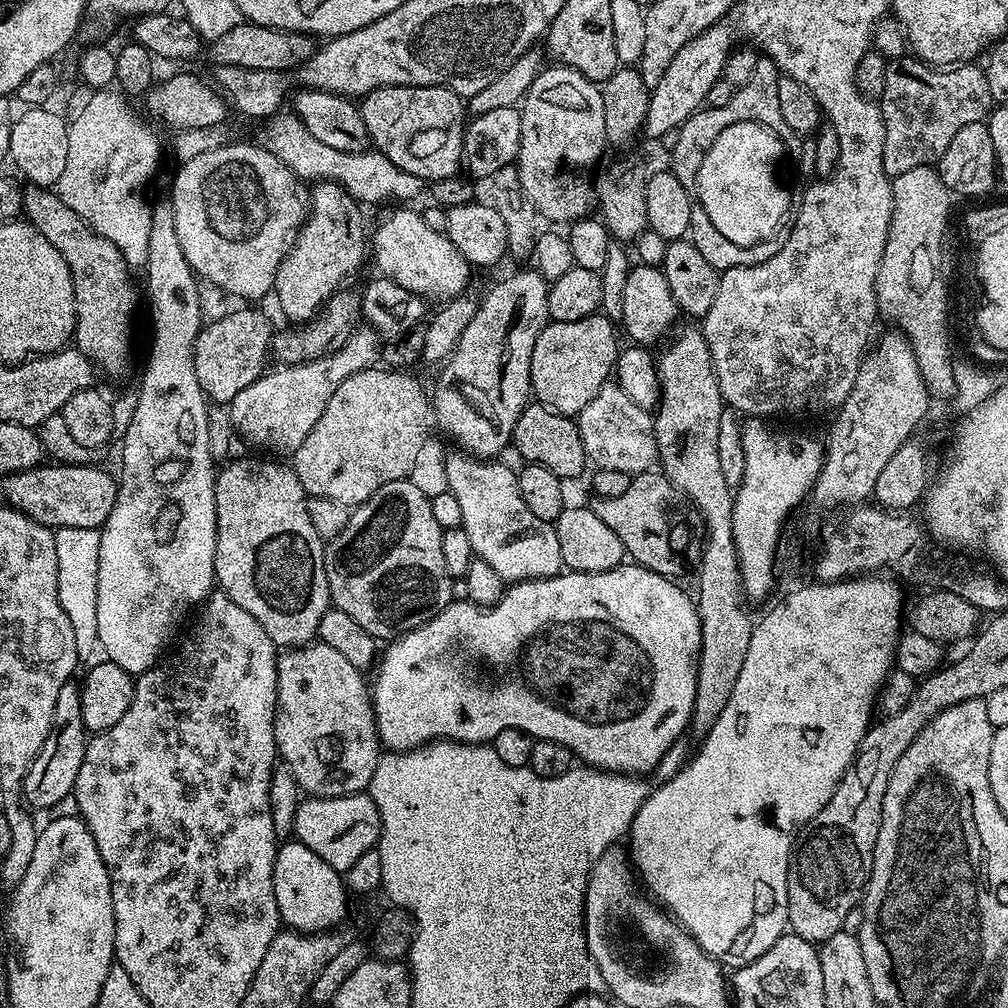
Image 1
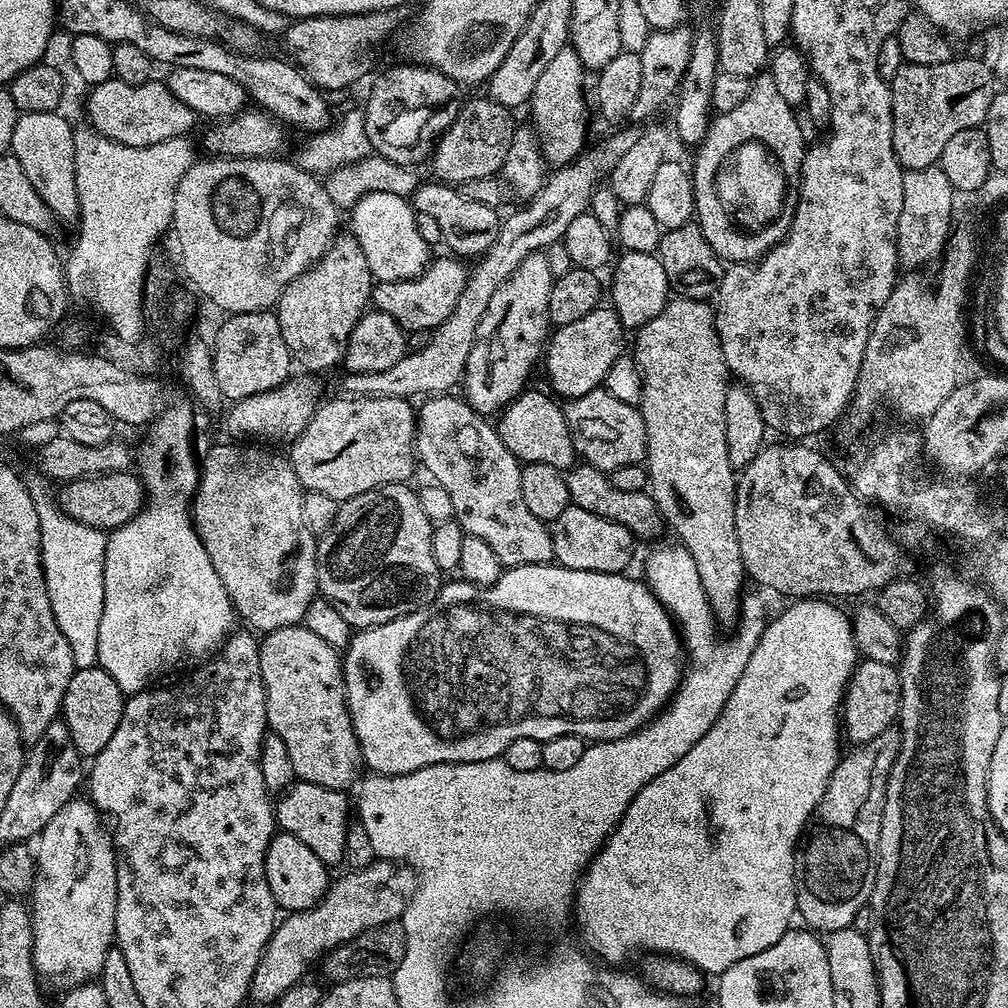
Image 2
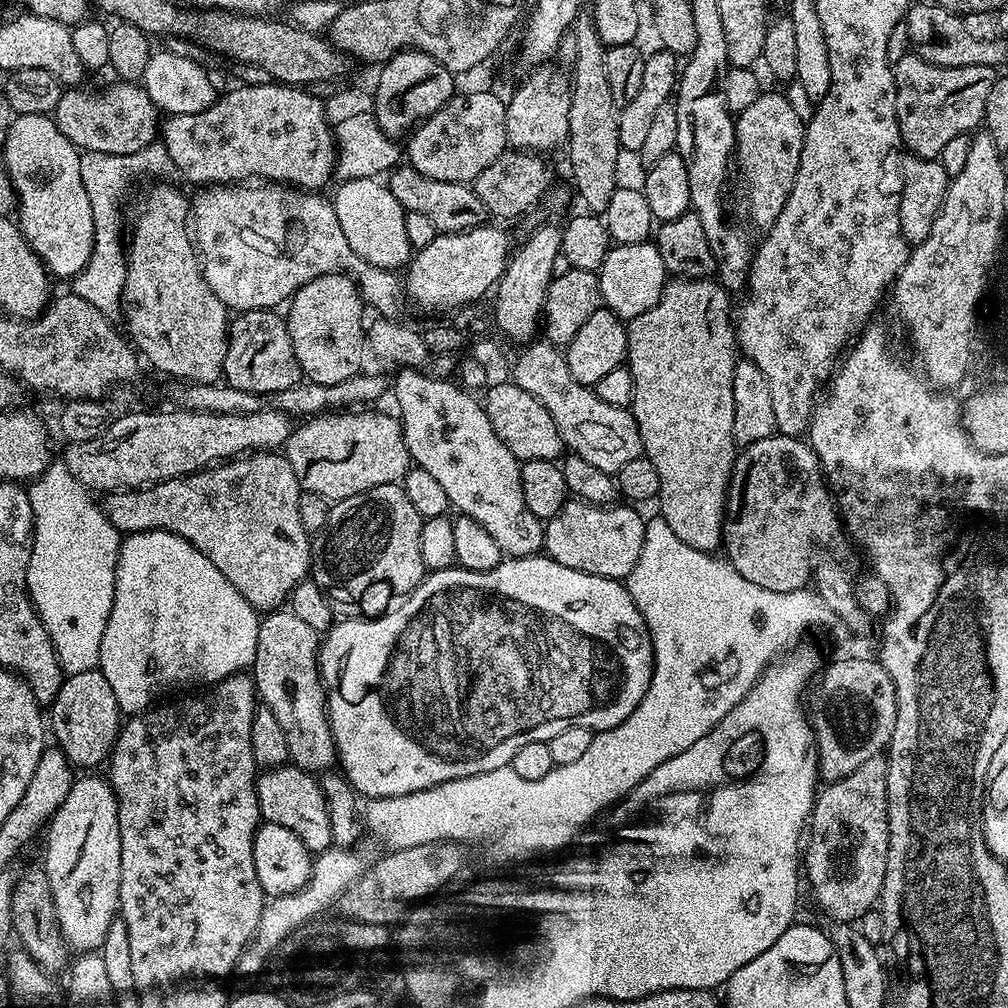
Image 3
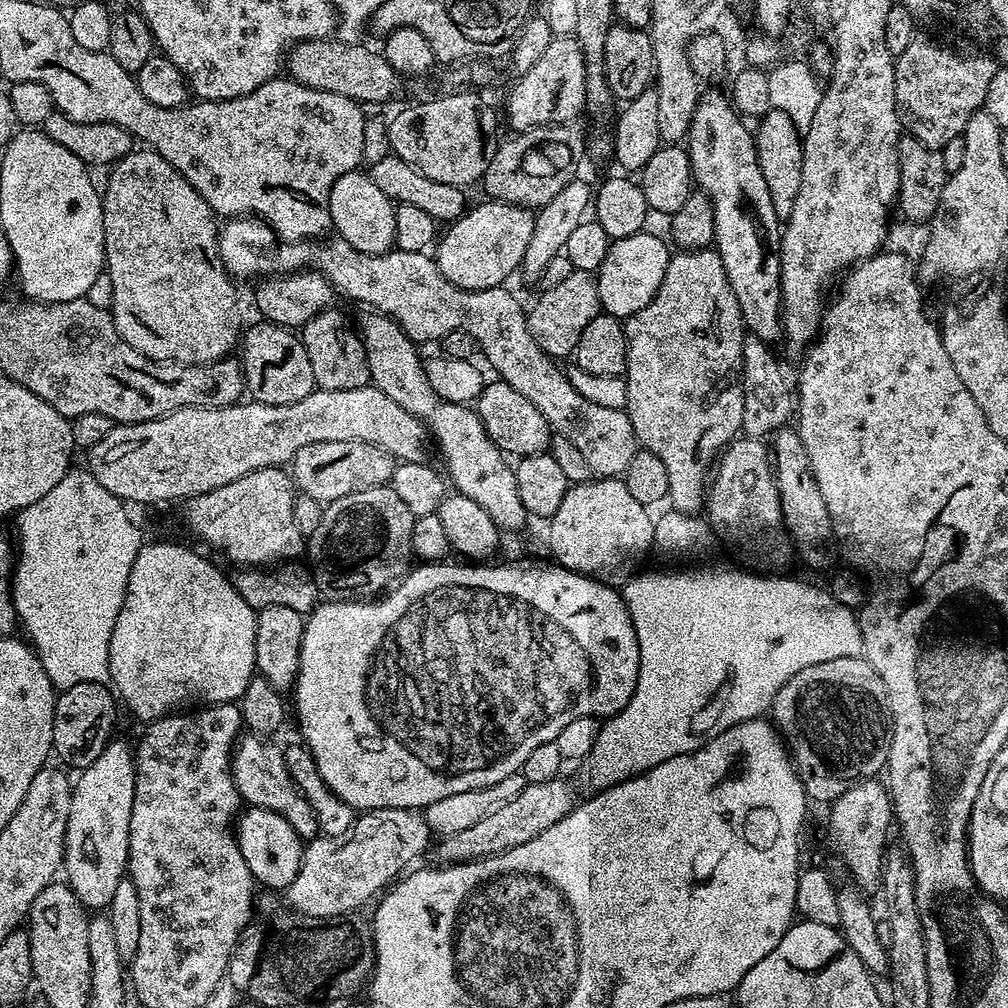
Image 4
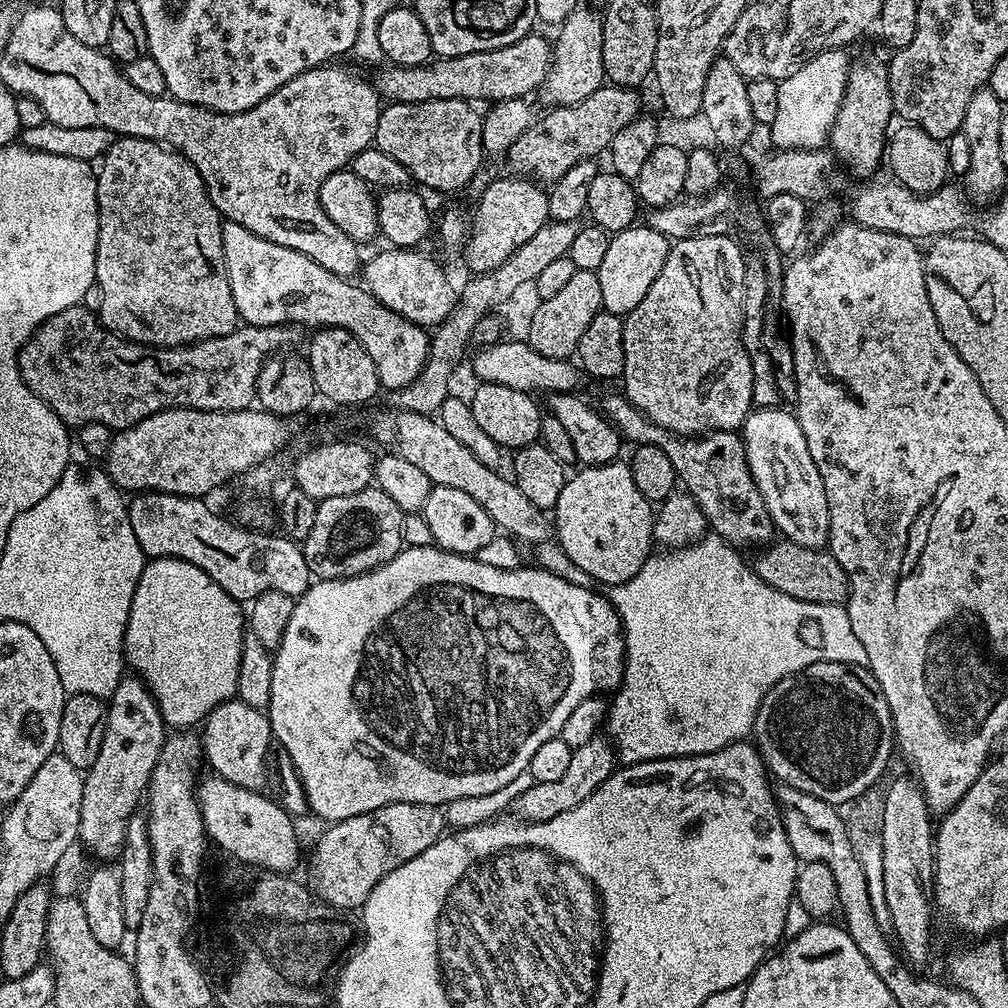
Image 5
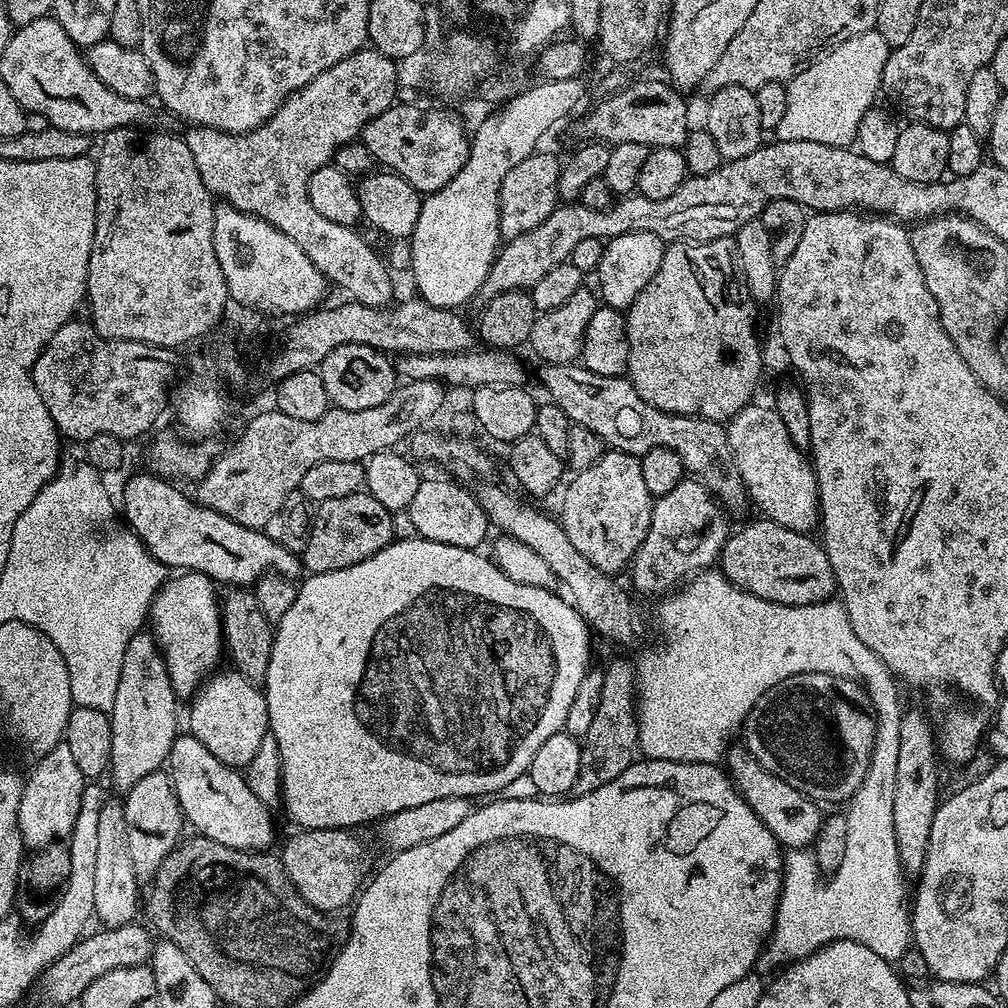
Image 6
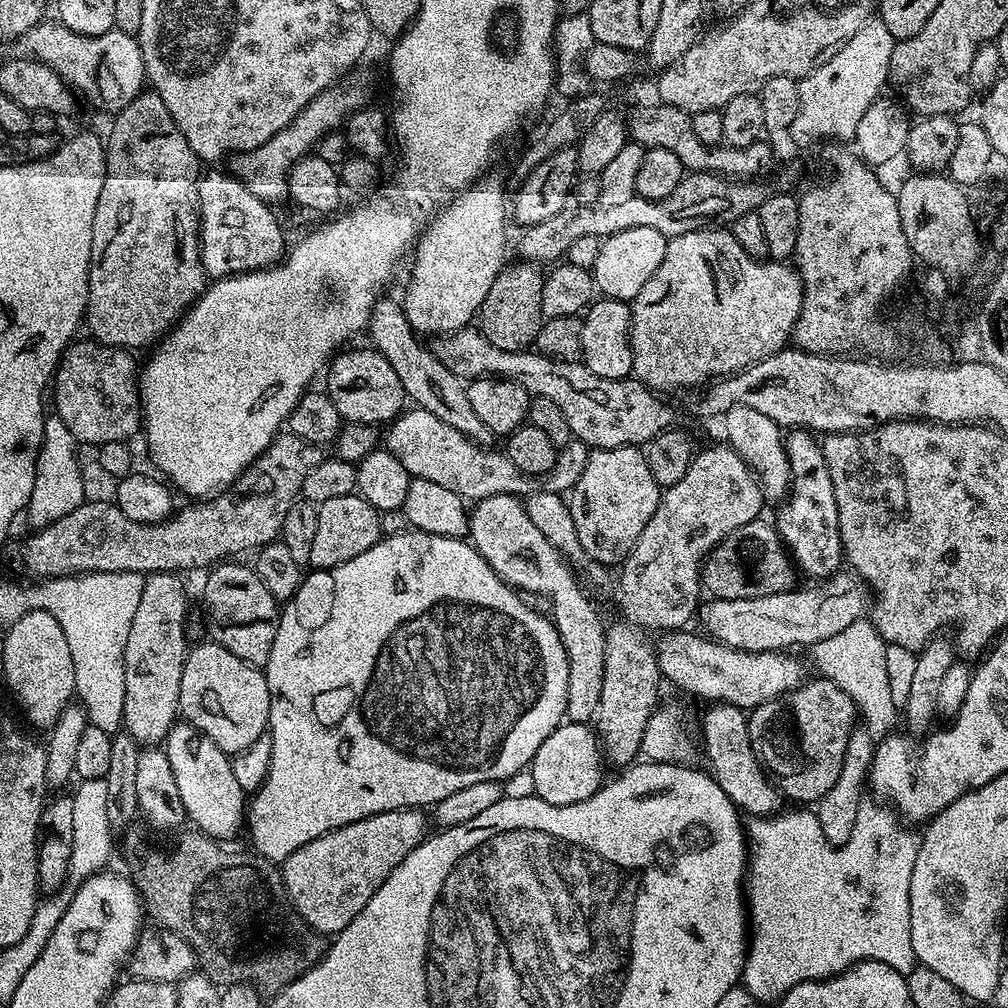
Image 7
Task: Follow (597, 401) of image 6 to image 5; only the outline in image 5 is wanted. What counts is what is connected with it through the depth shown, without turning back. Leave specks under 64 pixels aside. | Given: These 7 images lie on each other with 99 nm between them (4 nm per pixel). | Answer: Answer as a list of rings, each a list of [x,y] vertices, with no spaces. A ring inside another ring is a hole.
[[[623,394],[606,397],[602,411],[608,420],[616,425],[621,437],[627,443],[629,440],[629,445],[653,444],[666,450],[666,458],[674,462],[679,483],[683,485],[688,495],[698,502],[707,527],[715,535],[723,538],[737,550],[745,550],[744,548],[756,550],[773,539],[772,519],[763,504],[762,494],[756,489],[754,478],[751,476],[750,466],[747,465],[747,458],[744,456],[744,442],[739,431],[709,432],[699,438],[674,436],[647,420]]]

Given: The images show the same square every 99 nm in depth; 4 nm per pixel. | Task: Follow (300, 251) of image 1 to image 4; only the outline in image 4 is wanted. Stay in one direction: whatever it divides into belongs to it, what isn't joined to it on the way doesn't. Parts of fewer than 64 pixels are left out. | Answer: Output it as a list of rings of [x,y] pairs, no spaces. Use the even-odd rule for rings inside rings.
[[[329,306],[314,318],[310,318],[302,329],[302,339],[306,346],[306,355],[310,358],[310,367],[314,370],[317,389],[326,392],[354,390],[370,383],[364,342],[355,327],[348,328],[347,318],[336,306]]]

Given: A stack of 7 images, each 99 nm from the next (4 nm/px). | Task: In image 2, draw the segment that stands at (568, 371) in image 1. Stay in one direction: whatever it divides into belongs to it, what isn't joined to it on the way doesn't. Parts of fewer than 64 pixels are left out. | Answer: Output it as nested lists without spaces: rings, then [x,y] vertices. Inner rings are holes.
[[[597,306],[593,312],[586,314],[586,318],[559,325],[549,335],[542,353],[542,368],[544,364],[548,371],[548,380],[553,388],[551,391],[557,397],[571,398],[590,394],[590,390],[601,387],[606,378],[606,370],[610,370],[610,366],[614,366],[622,354],[623,348],[620,347],[624,344],[624,335],[626,329],[615,308],[611,306]]]

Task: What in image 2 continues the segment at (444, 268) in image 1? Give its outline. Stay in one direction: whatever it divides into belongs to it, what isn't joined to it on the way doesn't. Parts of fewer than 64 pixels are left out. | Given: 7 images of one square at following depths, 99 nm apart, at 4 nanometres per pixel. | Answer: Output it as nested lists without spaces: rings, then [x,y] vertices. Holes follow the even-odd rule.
[[[366,193],[350,209],[352,228],[350,235],[362,246],[373,281],[398,282],[415,280],[430,263],[430,246],[418,234],[416,209],[407,199],[392,193]]]

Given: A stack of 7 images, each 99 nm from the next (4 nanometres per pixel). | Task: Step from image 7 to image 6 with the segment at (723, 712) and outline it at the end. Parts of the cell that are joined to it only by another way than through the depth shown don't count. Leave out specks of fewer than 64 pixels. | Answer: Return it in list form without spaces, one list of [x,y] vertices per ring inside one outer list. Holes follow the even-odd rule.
[[[729,747],[724,756],[724,764],[733,784],[740,796],[758,814],[760,821],[774,834],[774,838],[785,849],[804,850],[813,843],[822,821],[821,805],[811,800],[806,794],[794,790],[790,782],[778,778],[778,774],[770,774],[765,767],[748,752],[745,747]]]

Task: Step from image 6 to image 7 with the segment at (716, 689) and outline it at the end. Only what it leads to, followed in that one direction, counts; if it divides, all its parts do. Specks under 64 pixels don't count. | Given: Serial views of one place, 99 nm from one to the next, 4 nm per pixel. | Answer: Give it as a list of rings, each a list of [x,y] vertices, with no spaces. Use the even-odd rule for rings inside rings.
[[[861,618],[833,637],[811,645],[812,664],[825,680],[833,680],[846,690],[856,703],[859,719],[863,721],[876,742],[884,739],[898,724],[898,696],[892,693],[892,676],[888,673],[889,645],[878,634],[871,619]],[[864,802],[858,810],[857,822],[853,834],[845,845],[835,847],[824,841],[822,829],[818,824],[815,811],[787,812],[781,811],[763,818],[752,818],[746,824],[746,843],[748,845],[748,863],[750,875],[746,880],[746,904],[750,909],[750,939],[747,958],[744,960],[741,983],[743,987],[762,1004],[774,1004],[794,986],[804,981],[824,980],[846,971],[859,960],[882,962],[894,970],[909,973],[917,967],[918,961],[914,954],[914,946],[910,942],[910,874],[914,874],[914,858],[918,858],[920,841],[911,836],[902,823],[901,817],[891,807],[883,803]]]

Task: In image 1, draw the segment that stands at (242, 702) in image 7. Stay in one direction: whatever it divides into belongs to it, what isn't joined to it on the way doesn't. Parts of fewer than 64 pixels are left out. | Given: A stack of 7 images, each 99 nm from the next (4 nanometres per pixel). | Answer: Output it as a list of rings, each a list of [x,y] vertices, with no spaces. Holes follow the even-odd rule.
[[[355,792],[352,796],[322,796],[301,799],[296,815],[295,839],[310,846],[322,862],[341,874],[350,870],[366,850],[380,843],[380,815],[371,796]]]

